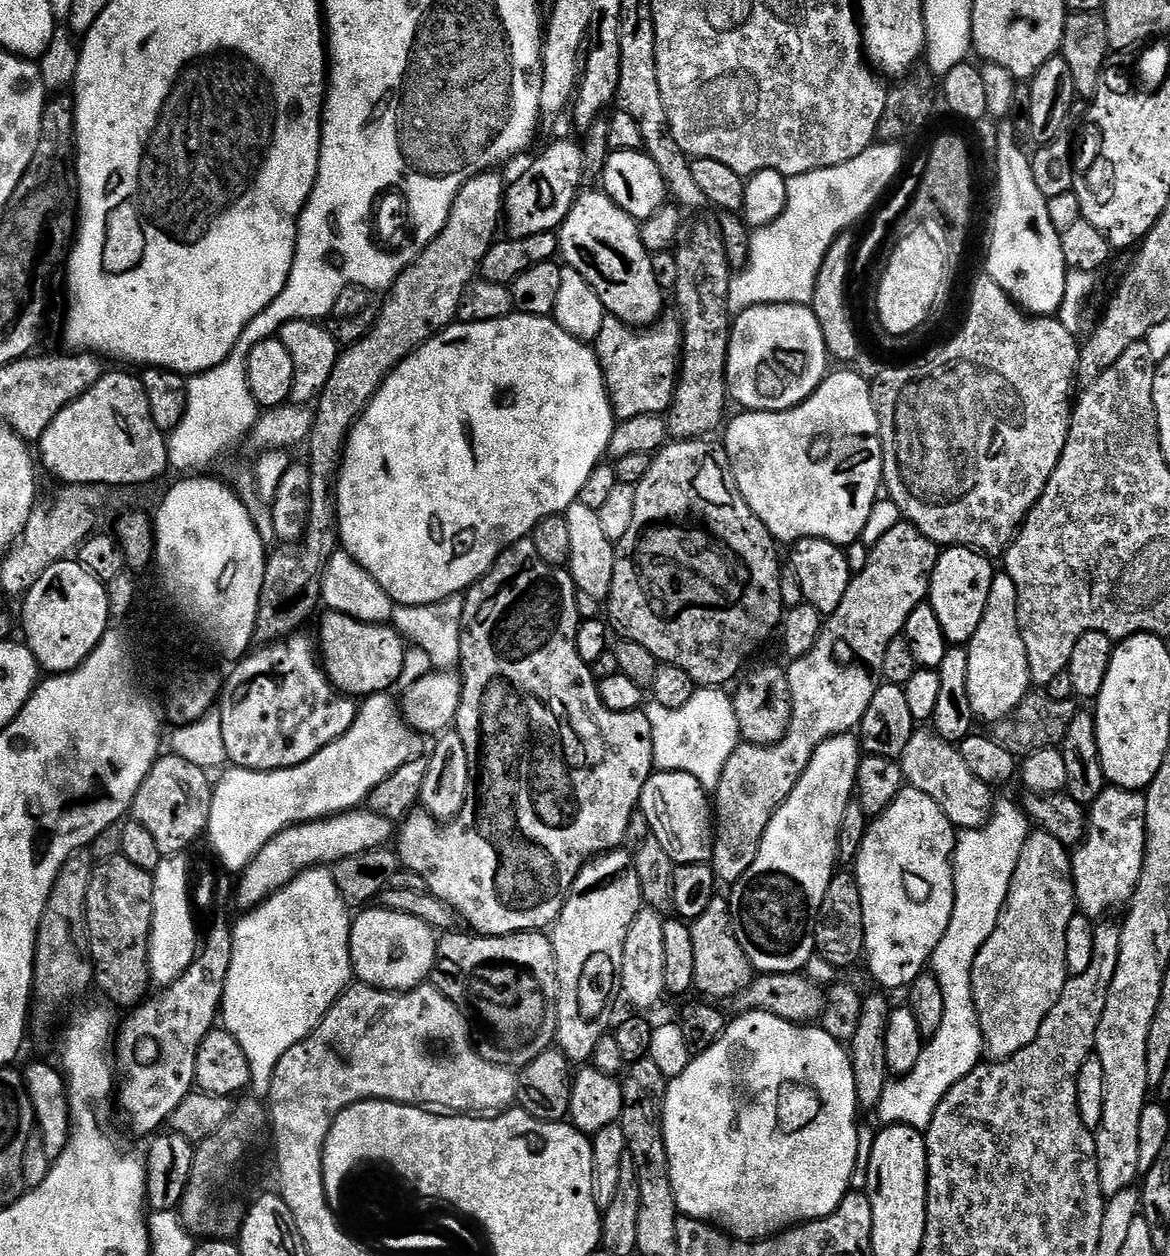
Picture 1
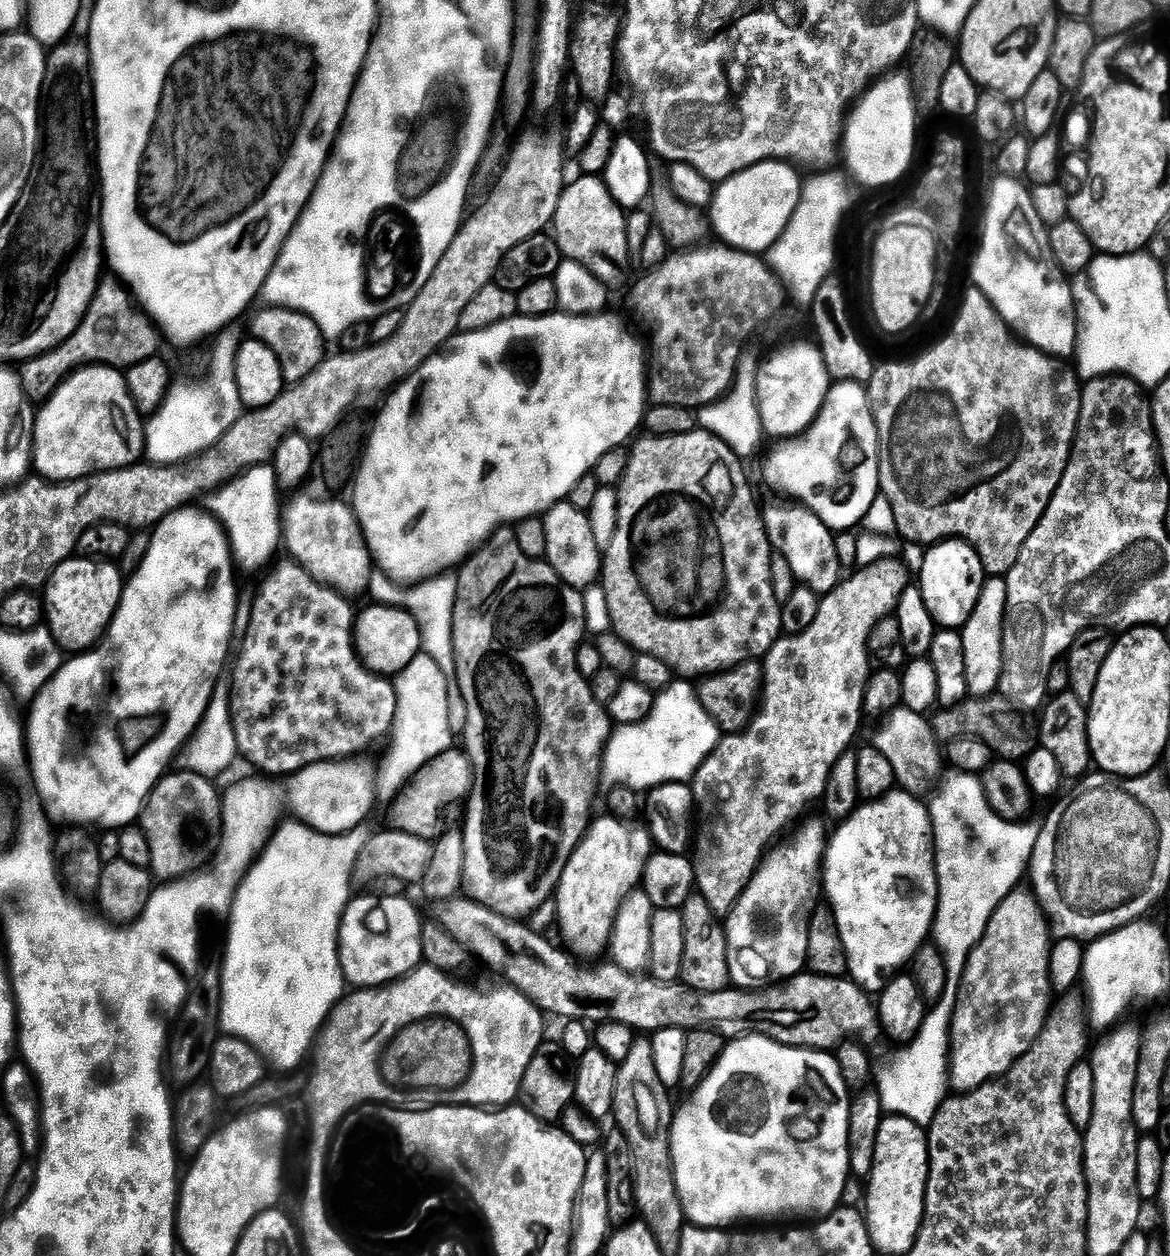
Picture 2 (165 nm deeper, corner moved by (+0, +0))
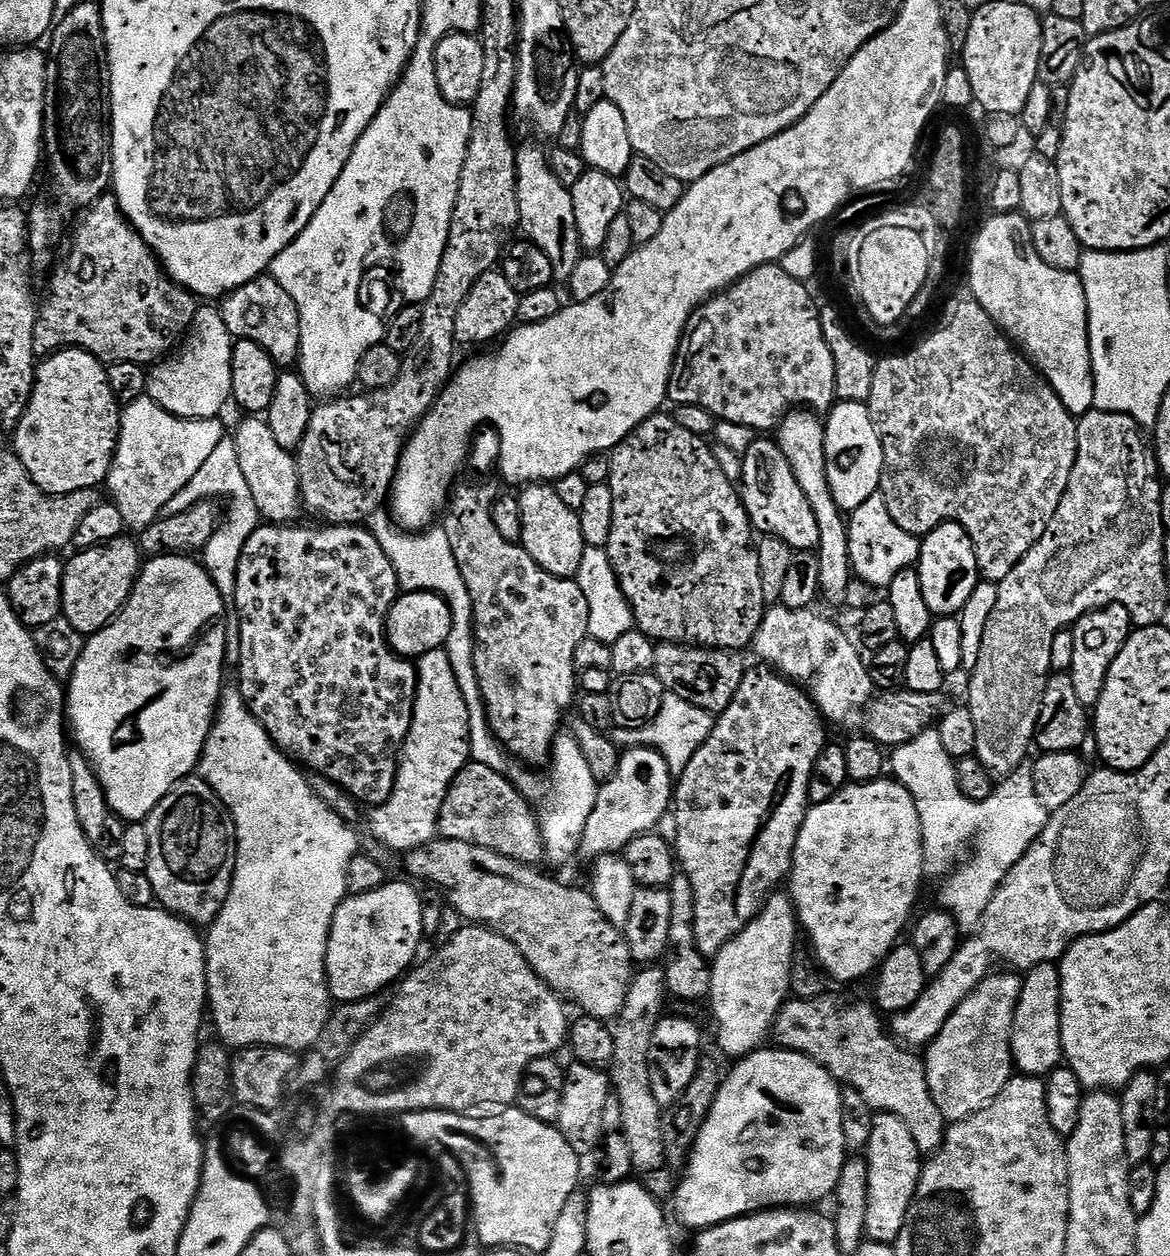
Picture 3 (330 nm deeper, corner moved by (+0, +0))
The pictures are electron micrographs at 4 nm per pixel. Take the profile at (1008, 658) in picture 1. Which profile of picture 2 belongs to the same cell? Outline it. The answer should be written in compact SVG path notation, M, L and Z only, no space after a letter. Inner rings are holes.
M1000 574L985 579L984 589L978 598L978 606L974 606L974 614L970 614L970 618L964 623L962 650L966 654L966 682L969 697L988 698L1000 687L1004 665L1004 611L1007 601L1007 579Z

